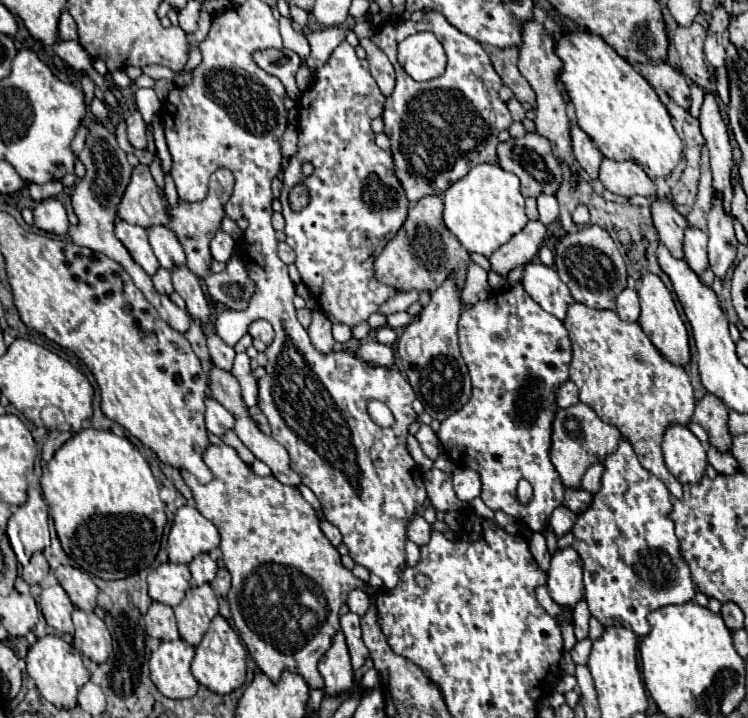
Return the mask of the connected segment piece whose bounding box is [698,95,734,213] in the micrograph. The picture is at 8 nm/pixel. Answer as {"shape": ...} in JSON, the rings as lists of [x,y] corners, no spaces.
{"shape":[[[714,95],[704,97],[704,105],[700,111],[700,127],[702,135],[706,139],[706,145],[710,149],[710,165],[714,173],[714,189],[722,195],[722,207],[726,213],[730,213],[730,201],[732,201],[732,185],[730,185],[730,173],[732,173],[732,147],[728,137],[728,127],[718,111]]]}

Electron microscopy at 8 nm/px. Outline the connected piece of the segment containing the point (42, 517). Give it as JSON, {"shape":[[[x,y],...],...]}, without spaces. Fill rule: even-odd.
{"shape":[[[30,487],[28,501],[24,505],[10,506],[10,509],[12,515],[6,521],[6,534],[19,564],[26,566],[32,553],[50,547],[48,505],[42,493]]]}

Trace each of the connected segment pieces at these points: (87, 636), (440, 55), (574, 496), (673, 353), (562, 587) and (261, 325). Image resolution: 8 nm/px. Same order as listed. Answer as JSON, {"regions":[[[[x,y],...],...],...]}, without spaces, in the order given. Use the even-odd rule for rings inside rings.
{"regions":[[[[74,609],[72,621],[76,627],[74,641],[72,641],[74,649],[78,649],[94,663],[104,663],[112,651],[112,637],[104,621],[98,615],[80,609]]],[[[416,33],[398,45],[398,61],[416,81],[428,81],[444,73],[444,49],[432,33]]],[[[566,489],[566,499],[564,499],[564,505],[572,511],[572,513],[576,513],[576,515],[580,515],[582,511],[586,511],[588,507],[590,507],[590,503],[592,503],[592,493],[590,491],[568,491]]],[[[646,273],[642,275],[640,281],[640,289],[638,289],[638,297],[640,297],[640,327],[644,329],[644,333],[652,339],[652,343],[658,347],[658,351],[672,363],[680,363],[680,365],[688,365],[690,363],[690,347],[688,347],[688,331],[684,321],[680,319],[680,313],[674,305],[674,299],[670,295],[670,291],[666,289],[666,285],[662,283],[662,279],[654,273]]],[[[572,547],[564,551],[556,551],[550,563],[548,571],[548,591],[550,597],[566,609],[574,609],[582,597],[584,597],[584,585],[582,585],[582,559],[576,555]]],[[[254,321],[252,325],[250,325],[250,329],[248,329],[248,333],[254,337],[254,339],[260,339],[262,343],[266,343],[266,345],[270,345],[272,343],[272,339],[274,339],[274,329],[272,329],[272,325],[268,323],[268,321]]]]}

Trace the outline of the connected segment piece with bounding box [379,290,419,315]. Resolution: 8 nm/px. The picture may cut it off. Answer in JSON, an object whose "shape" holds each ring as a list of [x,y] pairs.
{"shape":[[[412,290],[408,293],[399,293],[381,305],[379,312],[390,315],[400,311],[407,311],[409,306],[418,300],[419,293],[417,291]]]}

